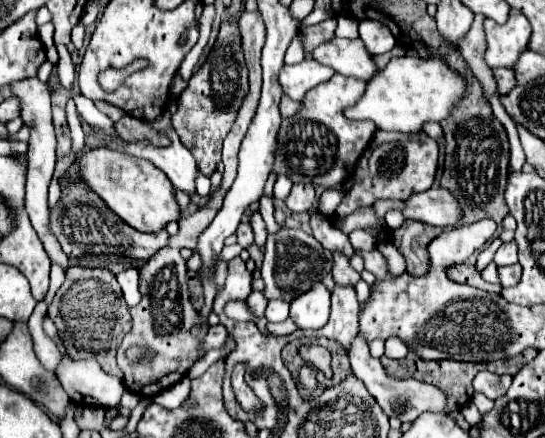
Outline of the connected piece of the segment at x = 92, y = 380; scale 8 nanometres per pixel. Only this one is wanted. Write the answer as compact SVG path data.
M62 355L56 375L70 395L72 401L92 401L98 407L112 409L118 407L122 397L122 379L110 377L94 359L74 361L68 355Z

